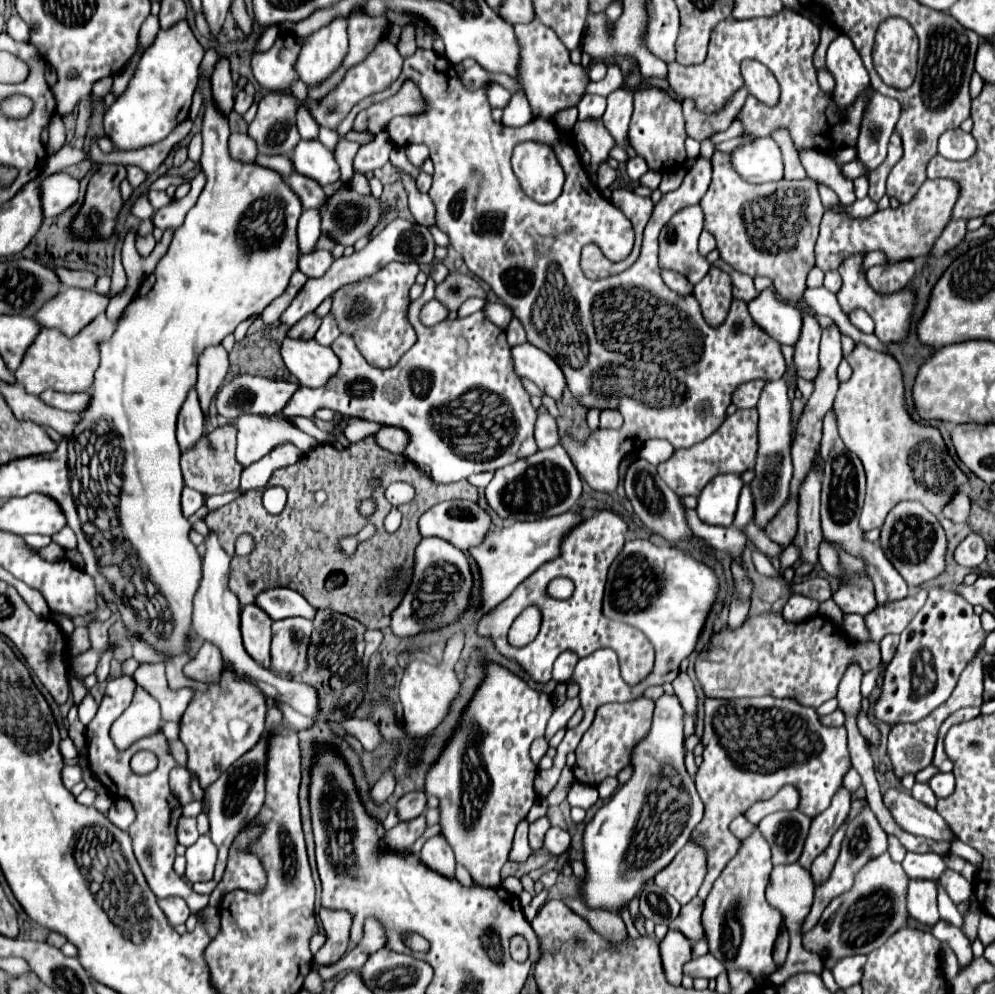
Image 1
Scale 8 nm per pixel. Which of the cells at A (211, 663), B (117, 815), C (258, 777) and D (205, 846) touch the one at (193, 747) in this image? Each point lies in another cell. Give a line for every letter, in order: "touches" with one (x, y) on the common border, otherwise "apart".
A: touches (219, 679)
B: apart
C: touches (244, 752)
D: apart

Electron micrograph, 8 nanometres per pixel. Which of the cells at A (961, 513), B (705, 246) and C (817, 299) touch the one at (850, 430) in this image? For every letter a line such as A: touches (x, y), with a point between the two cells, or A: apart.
A: touches (951, 499)
B: apart
C: touches (872, 347)

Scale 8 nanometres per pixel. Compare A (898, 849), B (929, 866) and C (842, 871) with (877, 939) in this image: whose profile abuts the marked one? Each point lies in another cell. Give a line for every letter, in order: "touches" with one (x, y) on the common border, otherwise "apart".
A: touches (892, 858)
B: touches (904, 871)
C: touches (845, 891)

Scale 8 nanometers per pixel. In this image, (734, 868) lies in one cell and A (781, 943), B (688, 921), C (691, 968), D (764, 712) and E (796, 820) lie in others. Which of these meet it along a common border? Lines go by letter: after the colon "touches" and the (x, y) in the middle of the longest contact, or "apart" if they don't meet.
A: touches (773, 947)
B: touches (702, 922)
C: touches (718, 960)
D: touches (723, 869)
E: touches (768, 844)

